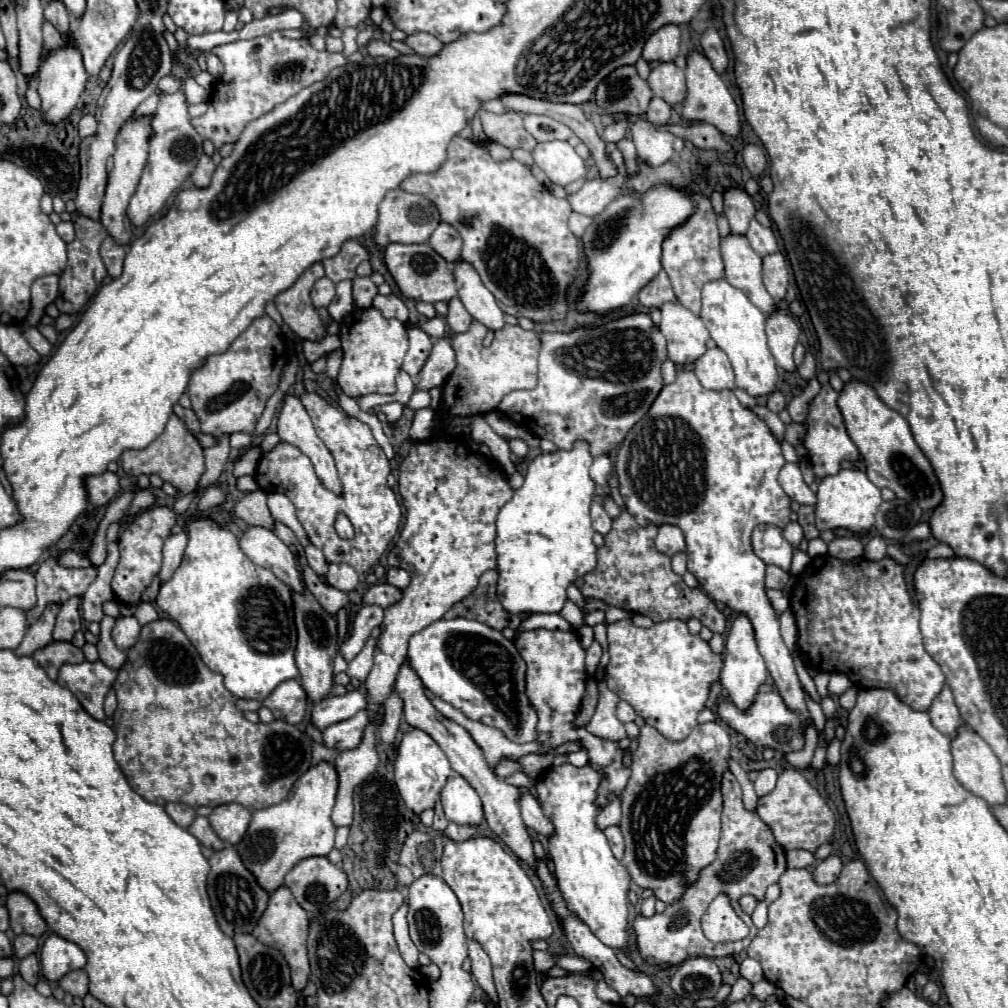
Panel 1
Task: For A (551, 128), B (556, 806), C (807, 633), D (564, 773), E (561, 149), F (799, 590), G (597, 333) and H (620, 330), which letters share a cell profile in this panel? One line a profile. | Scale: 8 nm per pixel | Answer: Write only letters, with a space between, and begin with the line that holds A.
A
B D
C F
E
G H

